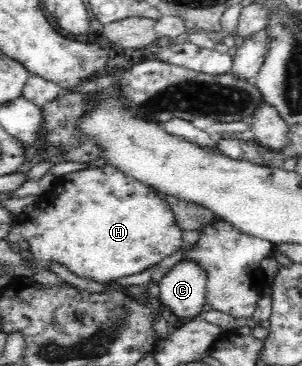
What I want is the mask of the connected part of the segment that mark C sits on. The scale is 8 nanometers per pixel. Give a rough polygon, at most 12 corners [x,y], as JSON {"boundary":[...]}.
{"boundary":[[178,262],[160,281],[173,330],[200,318],[205,275]]}

